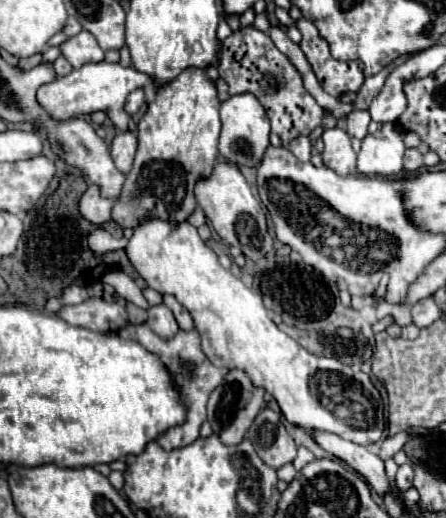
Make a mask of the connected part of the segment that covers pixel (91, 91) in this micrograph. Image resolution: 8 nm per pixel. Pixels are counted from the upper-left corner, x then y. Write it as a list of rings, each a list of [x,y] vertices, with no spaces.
[[[84,63],[80,69],[74,69],[66,77],[58,77],[56,81],[42,85],[38,89],[38,103],[56,119],[68,119],[68,117],[78,117],[78,115],[90,115],[94,111],[104,111],[112,119],[112,123],[120,131],[128,131],[128,121],[130,115],[124,111],[124,103],[128,93],[132,93],[138,87],[148,87],[154,85],[154,79],[148,73],[136,71],[132,65],[122,67],[120,63]]]

